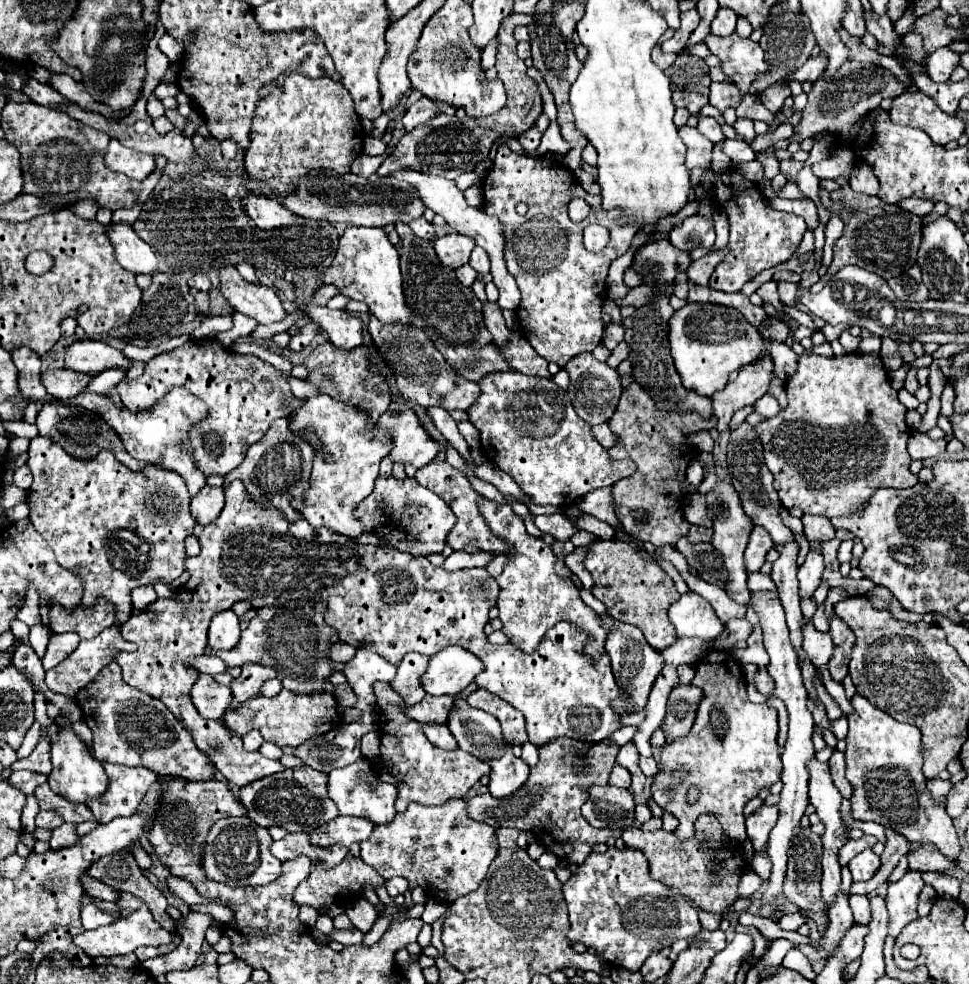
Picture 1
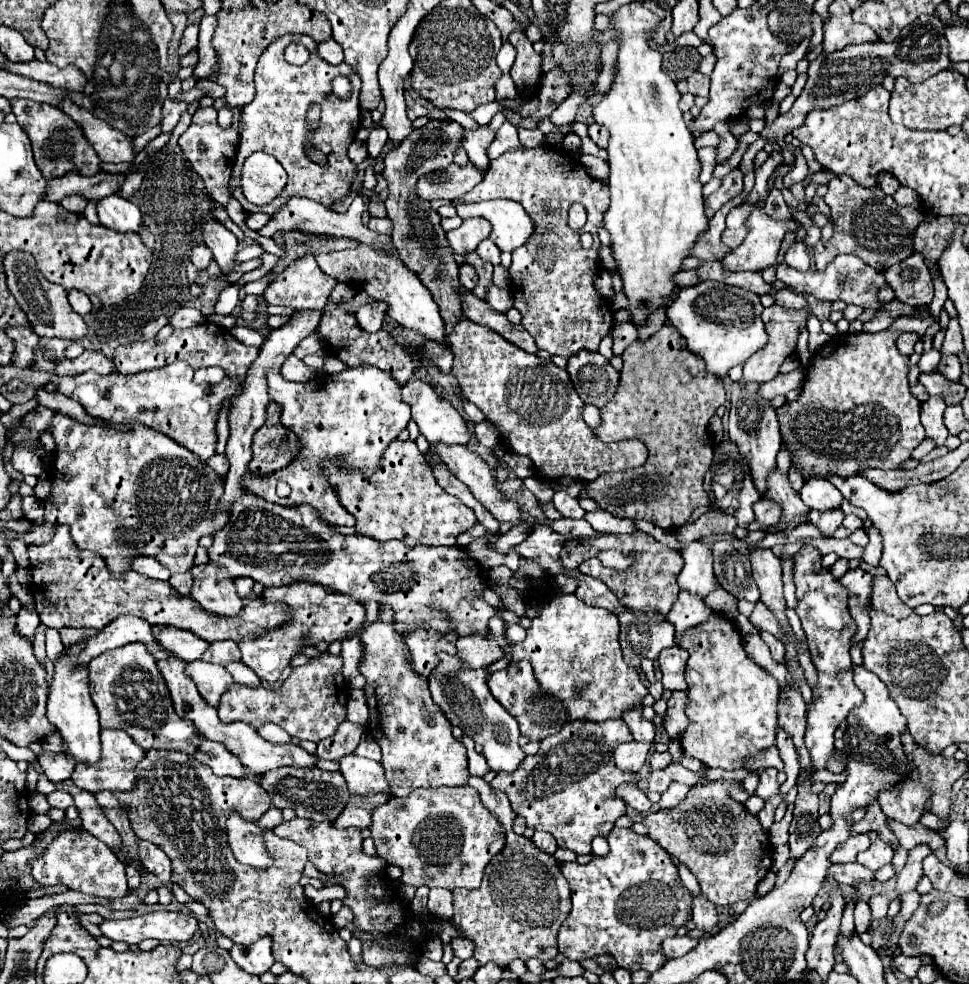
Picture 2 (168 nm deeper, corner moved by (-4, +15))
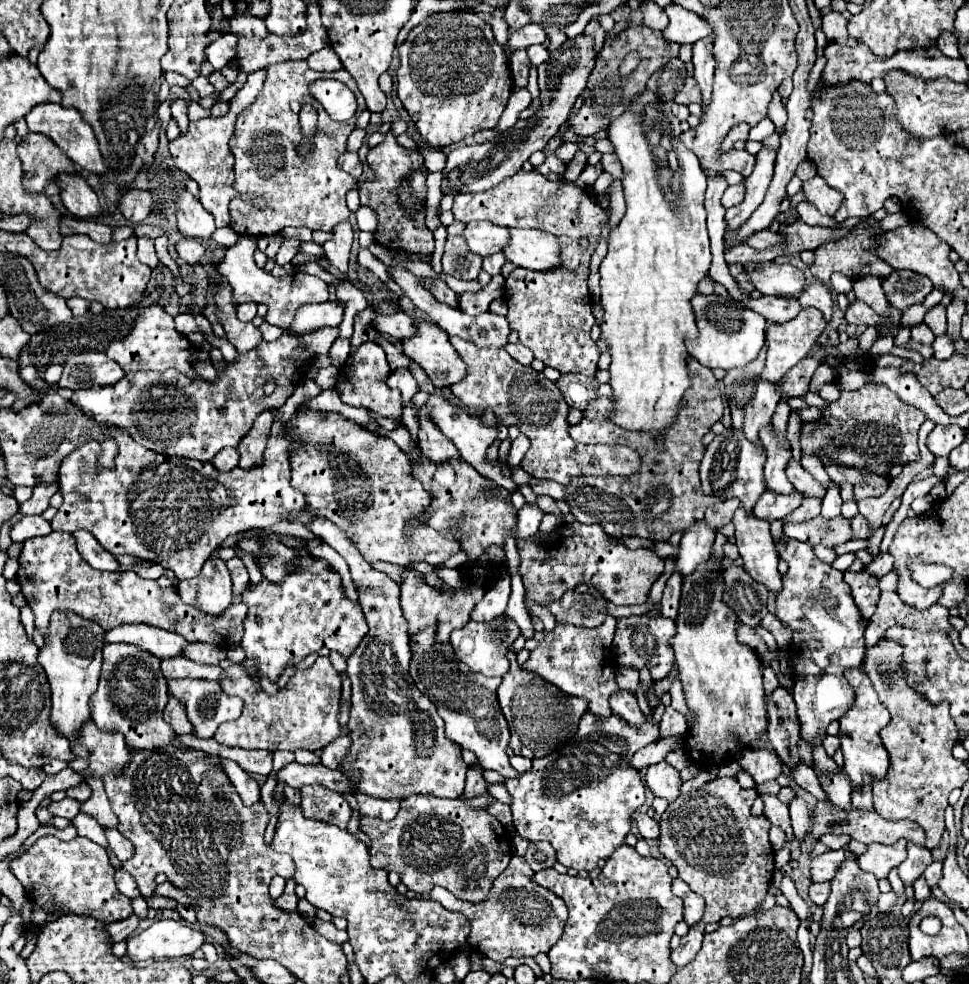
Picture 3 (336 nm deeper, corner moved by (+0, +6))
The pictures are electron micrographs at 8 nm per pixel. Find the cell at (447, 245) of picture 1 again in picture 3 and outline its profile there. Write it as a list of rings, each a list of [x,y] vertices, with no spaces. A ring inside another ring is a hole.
[[[470,221],[462,233],[468,249],[480,257],[498,253],[508,243],[508,229],[490,221]]]

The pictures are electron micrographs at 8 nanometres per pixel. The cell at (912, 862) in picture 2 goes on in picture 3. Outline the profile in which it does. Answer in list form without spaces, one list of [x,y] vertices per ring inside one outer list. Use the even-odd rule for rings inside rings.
[[[908,843],[908,857],[898,865],[898,875],[900,875],[902,883],[912,885],[930,863],[932,863],[930,849]]]

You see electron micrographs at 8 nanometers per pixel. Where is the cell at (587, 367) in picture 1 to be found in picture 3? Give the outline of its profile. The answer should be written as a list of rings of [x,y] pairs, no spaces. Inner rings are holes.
[[[576,373],[560,375],[560,379],[556,381],[556,385],[562,391],[566,403],[570,407],[582,409],[582,411],[598,395],[598,387],[600,387],[600,383],[596,381],[596,377],[582,377],[582,375],[576,375]]]

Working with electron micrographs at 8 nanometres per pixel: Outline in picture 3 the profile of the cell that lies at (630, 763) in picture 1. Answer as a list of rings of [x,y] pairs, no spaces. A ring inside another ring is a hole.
[[[618,691],[614,697],[610,697],[610,707],[614,715],[622,717],[632,727],[642,725],[644,721],[644,715],[636,703],[636,697],[630,691]]]

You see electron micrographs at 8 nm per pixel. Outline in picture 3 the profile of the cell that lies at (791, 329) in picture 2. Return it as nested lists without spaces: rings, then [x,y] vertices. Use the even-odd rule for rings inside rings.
[[[806,307],[806,309],[800,309],[800,313],[786,321],[786,323],[772,323],[768,329],[766,329],[766,347],[768,347],[768,353],[766,353],[766,367],[762,371],[762,381],[768,381],[768,383],[774,383],[778,385],[780,379],[800,361],[808,355],[808,351],[812,349],[812,345],[816,343],[818,335],[822,333],[822,329],[826,327],[826,321],[824,321],[824,315],[820,309],[816,307]]]

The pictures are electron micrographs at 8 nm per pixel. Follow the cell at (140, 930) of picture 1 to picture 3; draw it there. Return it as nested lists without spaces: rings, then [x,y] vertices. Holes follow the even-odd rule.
[[[156,921],[138,935],[126,939],[126,957],[132,961],[192,955],[204,943],[204,935],[178,921]]]

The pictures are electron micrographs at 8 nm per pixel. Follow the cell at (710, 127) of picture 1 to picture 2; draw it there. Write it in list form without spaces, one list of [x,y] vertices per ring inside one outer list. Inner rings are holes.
[[[718,124],[718,128],[714,128],[714,132],[720,134],[720,144],[718,144],[718,154],[716,154],[716,164],[726,164],[730,160],[730,156],[734,154],[738,140],[730,134],[726,124]]]

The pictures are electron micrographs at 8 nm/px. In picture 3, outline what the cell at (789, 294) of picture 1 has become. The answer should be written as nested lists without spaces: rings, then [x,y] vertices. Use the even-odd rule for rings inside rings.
[[[770,229],[762,231],[762,233],[754,233],[746,245],[754,247],[754,249],[764,249],[764,247],[774,247],[774,245],[786,245],[786,239],[780,233],[772,233]]]

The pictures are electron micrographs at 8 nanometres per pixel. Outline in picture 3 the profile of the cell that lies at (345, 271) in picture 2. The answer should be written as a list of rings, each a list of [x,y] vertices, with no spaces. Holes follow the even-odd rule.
[[[416,309],[404,311],[404,313],[414,319],[416,333],[414,333],[412,337],[408,337],[406,341],[402,341],[402,351],[426,371],[426,375],[430,377],[430,381],[432,381],[436,387],[450,387],[450,385],[462,381],[462,377],[466,375],[466,365],[464,365],[464,361],[458,357],[458,353],[454,351],[454,347],[450,345],[448,335],[446,335],[438,325],[422,319],[422,317],[416,313]]]

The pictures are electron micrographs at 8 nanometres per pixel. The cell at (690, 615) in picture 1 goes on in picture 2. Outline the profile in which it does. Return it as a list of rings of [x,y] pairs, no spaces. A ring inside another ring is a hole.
[[[690,542],[680,550],[684,558],[684,568],[678,576],[680,588],[696,594],[708,596],[716,588],[716,578],[712,572],[712,546],[702,542]]]

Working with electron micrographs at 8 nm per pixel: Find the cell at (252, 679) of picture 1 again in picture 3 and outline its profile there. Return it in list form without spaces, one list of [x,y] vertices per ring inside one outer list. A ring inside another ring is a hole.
[[[280,535],[278,539],[288,547],[300,549],[302,569],[280,583],[262,579],[242,595],[242,603],[248,607],[248,619],[244,621],[244,637],[240,645],[246,659],[256,661],[256,675],[266,677],[270,683],[276,683],[288,665],[298,665],[304,657],[322,647],[338,651],[342,657],[350,657],[368,633],[362,607],[344,595],[340,575],[328,569],[328,561],[308,555],[304,549],[306,543],[300,537]]]

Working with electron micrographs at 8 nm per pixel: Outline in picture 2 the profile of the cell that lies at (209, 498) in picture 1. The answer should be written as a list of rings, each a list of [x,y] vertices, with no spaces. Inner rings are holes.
[[[214,454],[214,456],[208,460],[208,466],[214,468],[218,474],[226,476],[226,472],[228,472],[228,460],[226,460],[226,454]]]

